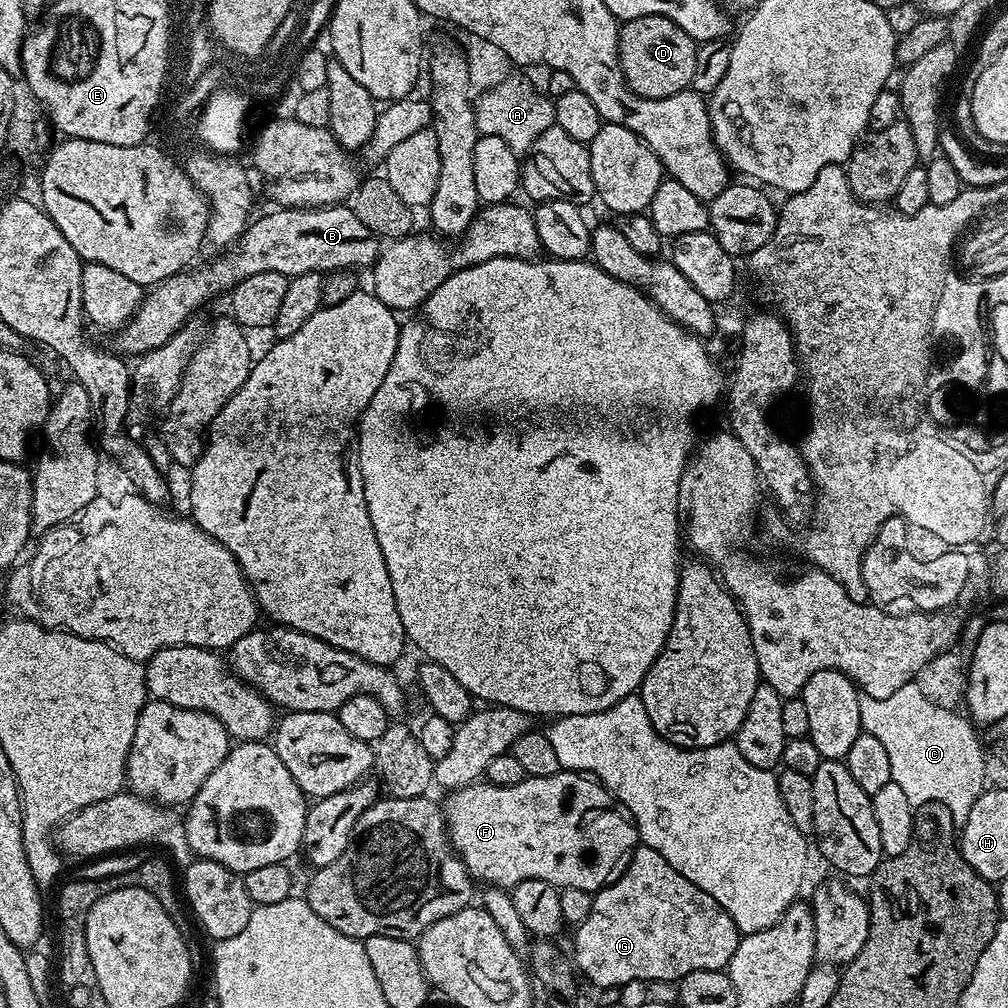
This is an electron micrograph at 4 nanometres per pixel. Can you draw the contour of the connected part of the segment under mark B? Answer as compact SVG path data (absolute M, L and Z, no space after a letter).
M329 206L327 208L282 208L268 212L251 221L236 243L221 251L217 260L212 260L208 268L185 270L176 276L166 278L155 285L143 297L139 308L124 327L119 329L115 347L125 357L139 358L145 352L154 350L170 338L211 296L219 292L228 294L244 279L262 271L273 271L289 278L307 272L342 271L344 269L361 270L375 264L376 257L382 251L381 241L358 218L354 218L347 206Z

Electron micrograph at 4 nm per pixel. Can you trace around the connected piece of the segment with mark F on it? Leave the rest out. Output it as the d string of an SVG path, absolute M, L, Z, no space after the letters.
M561 770L558 774L550 774L550 778L525 776L522 782L518 782L518 786L494 786L487 782L477 782L465 788L449 791L447 796L448 801L443 801L442 807L448 826L448 839L452 847L456 849L456 855L463 860L466 870L471 874L473 881L480 882L480 880L485 880L483 882L485 885L494 888L511 890L516 885L521 884L523 880L541 880L559 889L573 888L574 890L584 890L595 894L613 879L614 873L621 867L622 861L638 844L636 825L632 823L631 819L621 811L616 801L612 799L612 793L603 784L587 774Z

